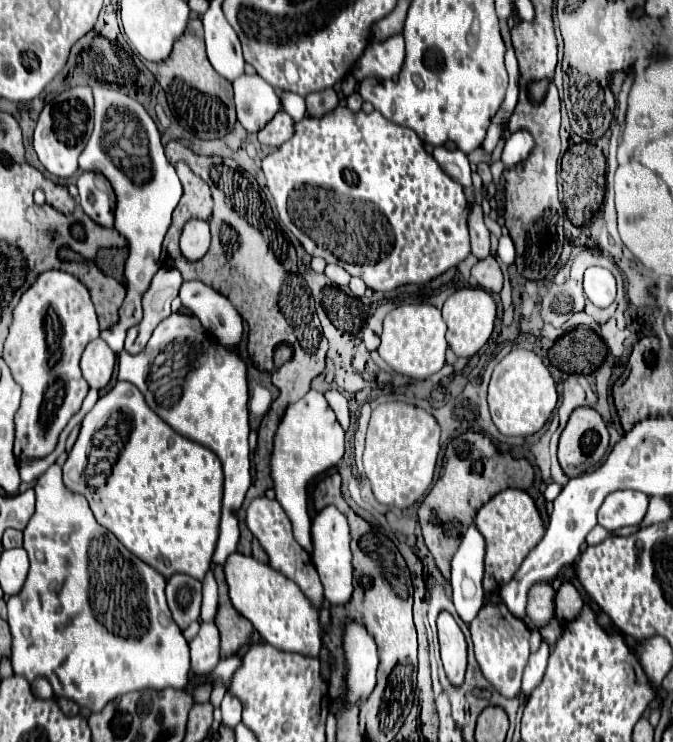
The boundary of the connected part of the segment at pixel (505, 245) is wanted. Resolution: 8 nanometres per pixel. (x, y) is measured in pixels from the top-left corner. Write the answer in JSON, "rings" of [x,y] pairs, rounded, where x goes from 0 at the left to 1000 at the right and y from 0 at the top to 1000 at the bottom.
{"rings":[[[747,317],[741,322],[741,338],[738,338],[741,349],[750,354],[750,357],[759,357],[765,352],[765,333],[762,333],[762,325],[756,317]]]}

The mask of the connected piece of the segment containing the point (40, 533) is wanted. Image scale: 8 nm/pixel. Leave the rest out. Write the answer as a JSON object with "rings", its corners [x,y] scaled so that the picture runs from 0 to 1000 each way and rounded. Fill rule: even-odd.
{"rings":[[[76,627],[52,651],[52,664],[55,664],[55,686],[49,691],[49,697],[43,699],[40,710],[37,710],[37,729],[34,737],[43,745],[43,756],[46,756],[46,767],[40,775],[40,783],[34,788],[34,794],[13,805],[10,810],[10,821],[13,821],[13,845],[16,845],[16,856],[19,856],[19,872],[16,872],[16,894],[19,894],[19,907],[22,910],[34,910],[40,918],[49,918],[55,912],[70,912],[73,920],[82,929],[82,939],[100,939],[108,942],[117,953],[126,953],[132,958],[150,958],[162,945],[195,934],[195,931],[210,931],[210,929],[269,929],[275,931],[281,918],[284,918],[284,885],[281,885],[281,867],[275,864],[275,858],[269,856],[269,848],[263,845],[263,840],[254,834],[251,818],[245,813],[245,778],[236,775],[230,767],[224,767],[218,759],[212,759],[207,751],[201,751],[198,745],[192,745],[177,729],[174,724],[153,713],[132,681],[129,673],[123,667],[105,664],[97,659],[94,648],[91,648],[91,629]]]}

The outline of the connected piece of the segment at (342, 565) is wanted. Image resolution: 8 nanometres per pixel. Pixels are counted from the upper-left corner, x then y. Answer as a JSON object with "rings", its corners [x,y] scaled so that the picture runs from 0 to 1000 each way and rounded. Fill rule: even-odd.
{"rings":[[[495,681],[483,683],[468,694],[462,702],[462,721],[468,732],[468,764],[474,770],[477,786],[483,791],[483,807],[489,807],[492,815],[513,815],[522,805],[525,796],[525,761],[522,761],[522,721],[519,721],[519,708],[516,697]]]}

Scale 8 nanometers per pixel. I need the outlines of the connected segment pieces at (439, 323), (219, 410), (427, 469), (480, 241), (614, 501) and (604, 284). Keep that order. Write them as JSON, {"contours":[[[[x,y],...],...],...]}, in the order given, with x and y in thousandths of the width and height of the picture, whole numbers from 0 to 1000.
{"contours":[[[[637,408],[603,410],[584,416],[569,433],[569,451],[563,465],[566,484],[581,492],[590,503],[608,505],[614,511],[632,511],[649,503],[661,492],[661,460],[664,438],[655,419]]],[[[257,422],[251,430],[239,433],[230,441],[212,476],[177,476],[177,511],[195,513],[212,530],[218,546],[266,586],[305,600],[328,619],[334,637],[334,664],[330,673],[325,729],[316,745],[316,756],[334,759],[334,753],[349,743],[355,729],[355,705],[349,689],[361,681],[364,664],[373,654],[373,608],[367,597],[370,530],[364,489],[352,476],[319,465],[319,460],[305,449],[293,427]]],[[[566,543],[554,551],[539,608],[542,640],[563,678],[605,686],[632,667],[643,650],[652,613],[652,573],[634,554],[605,543]]],[[[706,274],[697,287],[697,317],[700,317],[700,338],[709,349],[727,344],[727,311],[721,306],[716,278]]],[[[911,662],[890,686],[890,708],[914,716],[932,708],[949,708],[961,689],[961,667],[949,662]]],[[[875,360],[869,365],[866,387],[875,406],[887,414],[905,414],[914,406],[914,398],[917,398],[914,373],[908,371],[908,365],[896,360]]]]}

